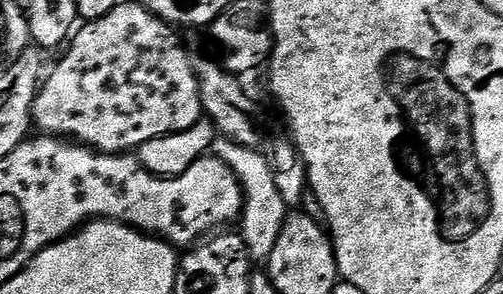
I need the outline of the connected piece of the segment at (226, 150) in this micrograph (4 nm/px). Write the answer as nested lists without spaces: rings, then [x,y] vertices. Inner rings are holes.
[[[217,137],[210,151],[222,161],[226,161],[230,169],[234,169],[240,182],[244,194],[244,207],[240,211],[238,233],[246,245],[249,256],[253,260],[267,261],[274,249],[274,241],[282,231],[284,218],[290,213],[290,204],[282,201],[282,193],[278,193],[278,184],[274,182],[274,173],[270,173],[270,165],[266,161],[263,150],[243,147],[229,139]]]

